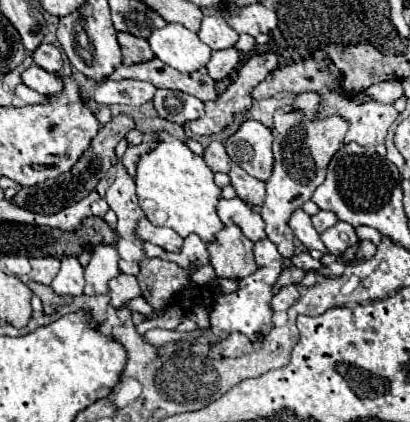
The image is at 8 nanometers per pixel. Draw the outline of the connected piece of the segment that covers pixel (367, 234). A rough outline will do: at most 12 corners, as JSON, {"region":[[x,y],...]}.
{"region":[[368,226],[356,228],[360,240],[382,242],[380,232]]}

